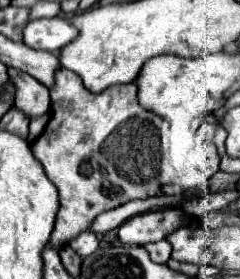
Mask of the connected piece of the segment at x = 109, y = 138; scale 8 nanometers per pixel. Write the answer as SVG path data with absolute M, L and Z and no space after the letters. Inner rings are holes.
M58 68L50 98L52 118L42 136L32 142L32 150L58 188L60 208L50 242L62 248L82 234L100 212L134 198L160 196L160 186L170 184L174 174L168 166L170 124L138 102L134 82L94 94L82 86L78 74Z

